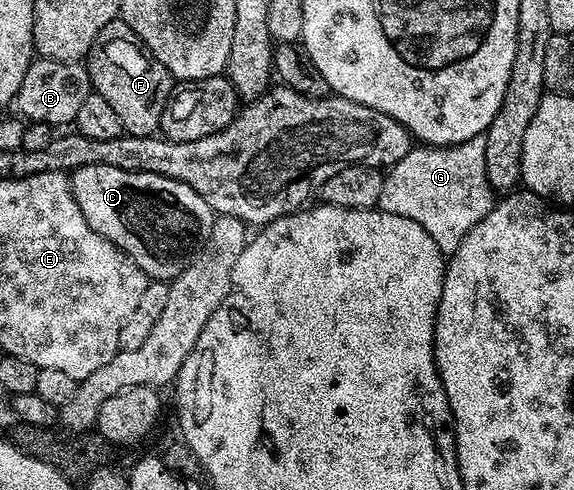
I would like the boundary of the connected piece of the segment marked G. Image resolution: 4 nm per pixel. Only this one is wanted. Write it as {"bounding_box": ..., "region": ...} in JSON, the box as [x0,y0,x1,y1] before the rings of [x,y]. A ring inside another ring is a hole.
{"bounding_box":[378,137,493,253],"region":[[[480,137],[464,143],[452,143],[450,147],[412,146],[405,157],[390,164],[389,170],[384,174],[378,206],[394,215],[417,221],[417,225],[421,225],[425,233],[433,237],[438,247],[447,253],[454,252],[468,231],[476,227],[491,212],[493,206],[493,192],[485,173],[485,145],[486,138]]]}

